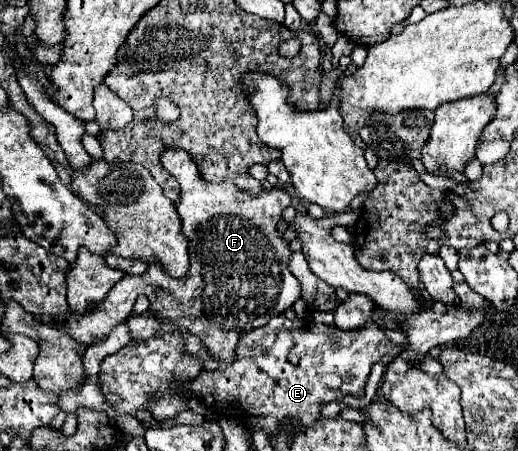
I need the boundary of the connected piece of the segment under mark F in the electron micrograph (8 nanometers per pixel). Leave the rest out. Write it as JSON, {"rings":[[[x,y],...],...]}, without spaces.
{"rings":[[[167,148],[161,154],[161,164],[181,184],[177,212],[183,222],[183,234],[189,238],[191,268],[187,278],[175,280],[153,262],[145,274],[125,276],[117,282],[107,300],[93,306],[93,310],[71,316],[65,328],[71,338],[93,344],[97,336],[107,336],[121,324],[131,314],[137,296],[143,294],[149,300],[149,312],[155,312],[157,320],[177,324],[183,332],[197,336],[209,356],[231,364],[235,362],[235,348],[243,324],[265,326],[273,314],[283,314],[301,298],[299,282],[287,268],[291,258],[289,242],[277,230],[291,198],[279,188],[251,196],[245,190],[241,192],[233,182],[209,184],[201,180],[195,162],[185,150]]]}

